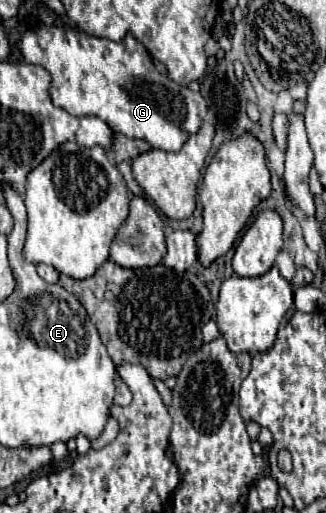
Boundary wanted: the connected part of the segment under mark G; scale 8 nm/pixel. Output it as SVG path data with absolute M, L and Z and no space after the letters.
M43 26L27 30L19 42L19 48L29 64L41 64L53 76L51 100L55 106L61 106L73 116L97 116L103 122L107 122L115 132L125 134L129 138L147 140L153 148L167 152L181 150L187 138L199 132L207 114L205 98L199 92L191 92L187 86L179 86L161 72L157 72L145 46L139 44L131 34L127 34L121 42L115 44L105 38L95 38L85 32L77 32L71 26Z

